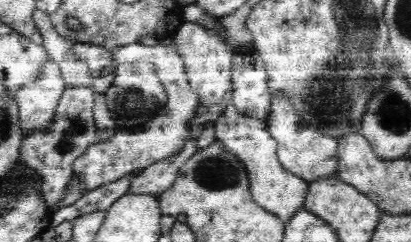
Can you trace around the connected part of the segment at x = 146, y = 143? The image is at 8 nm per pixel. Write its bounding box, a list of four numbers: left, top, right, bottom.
[72,42,202,194]

